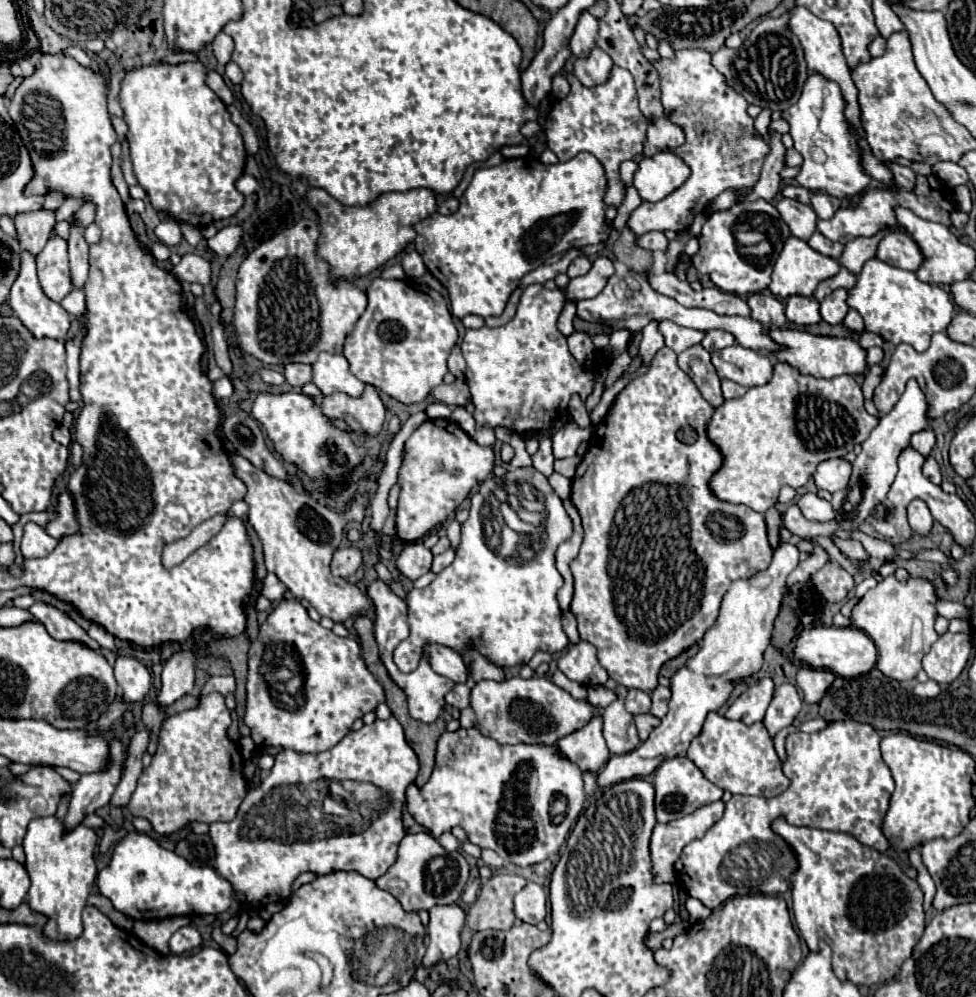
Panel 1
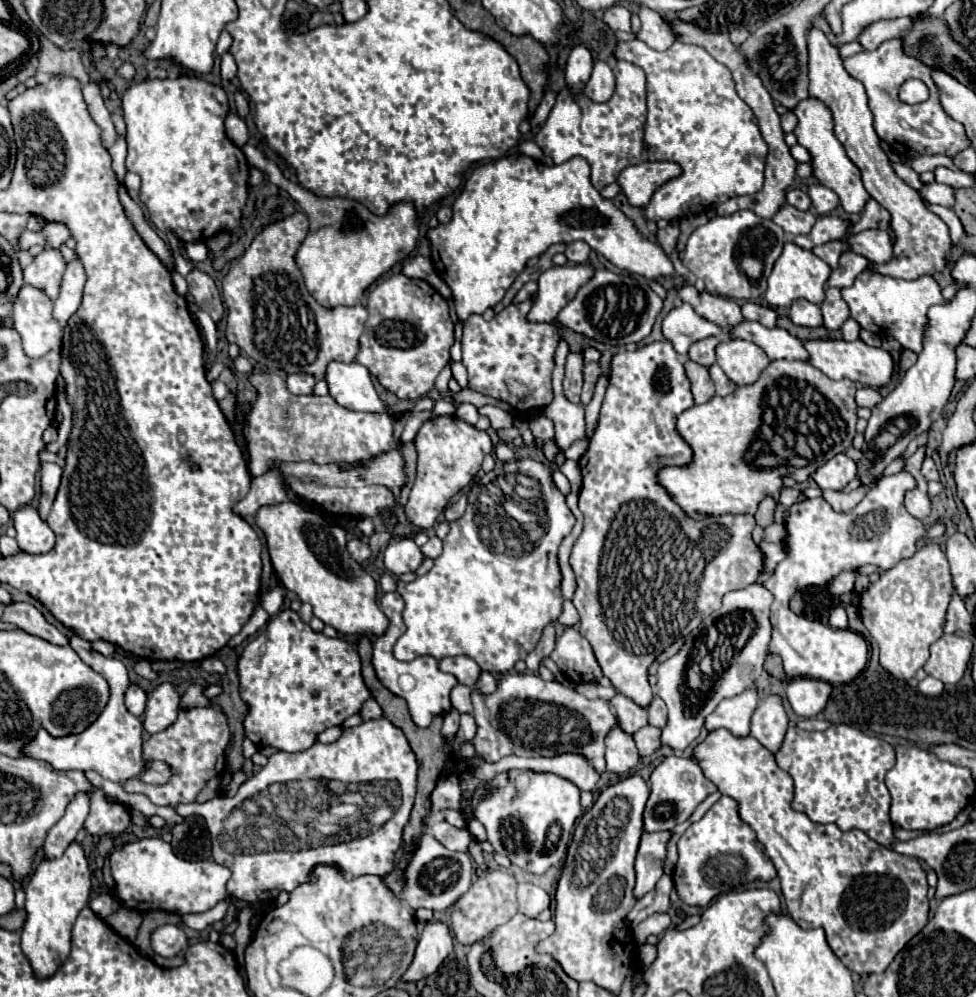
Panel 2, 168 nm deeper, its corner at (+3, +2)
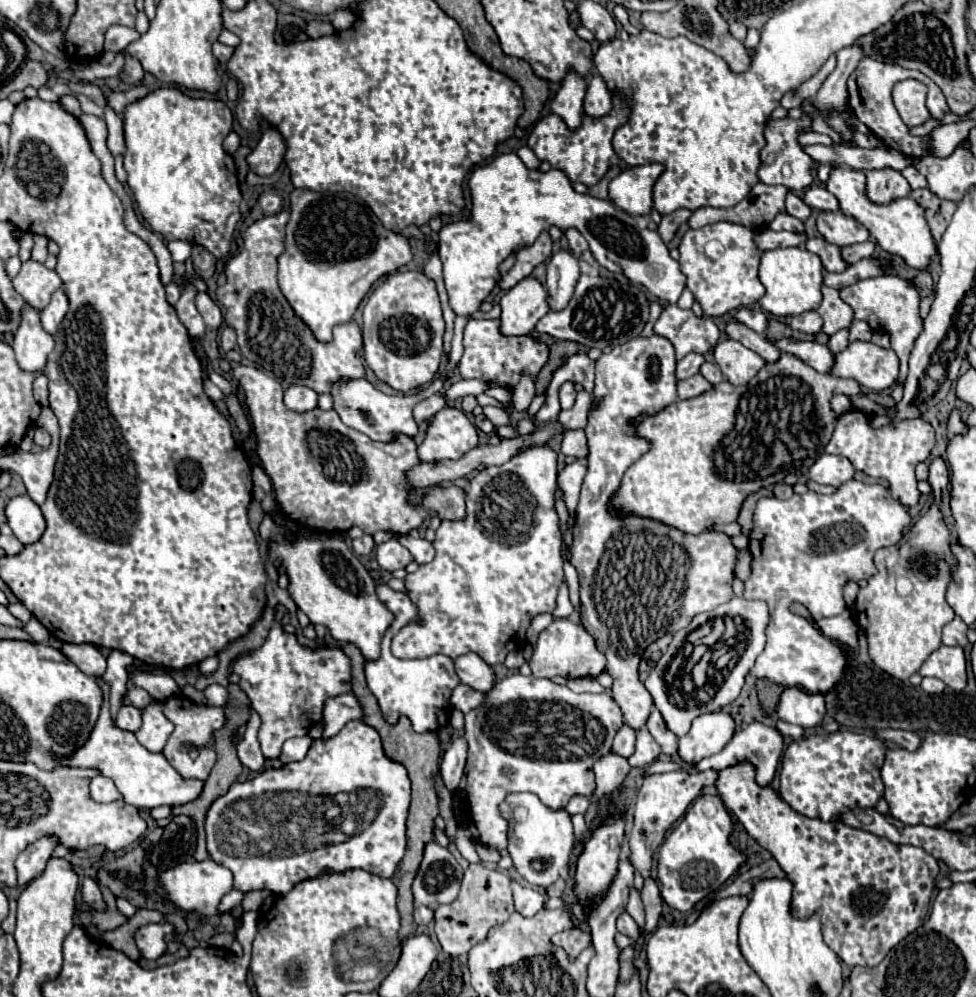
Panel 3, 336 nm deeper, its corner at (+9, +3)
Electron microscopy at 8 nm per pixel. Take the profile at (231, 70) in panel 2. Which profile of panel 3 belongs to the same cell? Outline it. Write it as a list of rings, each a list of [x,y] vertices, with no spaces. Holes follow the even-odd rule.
[[[214,42],[214,46],[212,46],[212,52],[214,52],[214,56],[218,58],[218,62],[228,62],[230,60],[230,56],[232,56],[232,48],[230,46],[224,46],[224,44],[220,44],[220,42]]]

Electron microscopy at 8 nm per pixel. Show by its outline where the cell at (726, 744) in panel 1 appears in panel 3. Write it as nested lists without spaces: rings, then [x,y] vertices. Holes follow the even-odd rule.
[[[750,764],[722,770],[716,788],[724,806],[734,812],[734,816],[744,824],[746,832],[778,860],[786,876],[794,882],[794,914],[806,918],[820,910],[824,942],[848,966],[878,966],[902,938],[922,924],[930,906],[934,880],[940,874],[940,862],[932,854],[926,854],[926,850],[916,846],[898,846],[886,838],[850,828],[842,822],[822,822],[800,816],[784,800],[780,800],[772,786],[760,788],[754,782],[754,768]]]

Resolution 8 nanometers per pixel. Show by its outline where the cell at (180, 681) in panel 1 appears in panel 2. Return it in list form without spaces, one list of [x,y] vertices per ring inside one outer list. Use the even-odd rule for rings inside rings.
[[[172,681],[160,683],[150,695],[144,713],[144,729],[146,733],[158,733],[176,721],[180,709],[180,695]]]

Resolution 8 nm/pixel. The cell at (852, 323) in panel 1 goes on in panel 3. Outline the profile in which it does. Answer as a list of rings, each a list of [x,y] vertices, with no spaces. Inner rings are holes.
[[[844,328],[844,330],[838,330],[834,336],[830,336],[828,348],[830,348],[834,354],[842,352],[846,346],[848,346],[848,330],[846,330],[846,328]]]

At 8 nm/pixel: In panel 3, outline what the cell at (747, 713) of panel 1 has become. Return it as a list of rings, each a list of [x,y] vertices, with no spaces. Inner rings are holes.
[[[724,712],[702,714],[694,718],[686,736],[678,738],[678,756],[686,764],[698,764],[702,758],[720,752],[734,736],[734,720]]]

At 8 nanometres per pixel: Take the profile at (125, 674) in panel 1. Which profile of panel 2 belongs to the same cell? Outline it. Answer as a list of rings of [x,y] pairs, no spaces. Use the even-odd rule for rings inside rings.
[[[132,683],[126,691],[126,707],[130,713],[134,713],[136,717],[140,717],[144,713],[144,707],[146,707],[146,693],[140,685]]]

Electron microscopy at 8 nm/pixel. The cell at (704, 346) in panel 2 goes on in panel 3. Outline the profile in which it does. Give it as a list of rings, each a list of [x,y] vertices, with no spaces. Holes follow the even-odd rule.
[[[688,354],[686,358],[682,358],[676,364],[676,380],[686,380],[686,378],[698,374],[702,362],[704,362],[704,356],[702,354]]]

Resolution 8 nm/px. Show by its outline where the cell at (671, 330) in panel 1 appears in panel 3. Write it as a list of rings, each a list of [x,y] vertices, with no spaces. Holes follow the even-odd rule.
[[[668,304],[662,310],[658,322],[654,324],[654,332],[672,342],[678,360],[690,352],[706,354],[720,338],[720,330],[712,318],[698,318],[692,310],[682,310],[676,304]]]

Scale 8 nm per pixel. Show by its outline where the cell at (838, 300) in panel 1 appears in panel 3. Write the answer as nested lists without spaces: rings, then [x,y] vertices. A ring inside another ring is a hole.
[[[822,286],[822,302],[818,306],[818,314],[824,318],[824,332],[828,336],[832,336],[834,332],[842,330],[842,328],[850,328],[852,320],[854,320],[854,312],[850,310],[850,306],[840,298],[838,290]]]

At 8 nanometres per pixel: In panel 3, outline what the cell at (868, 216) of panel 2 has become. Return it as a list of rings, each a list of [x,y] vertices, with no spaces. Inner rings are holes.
[[[882,168],[882,170],[870,170],[866,174],[868,178],[868,196],[876,204],[886,204],[894,198],[902,198],[910,194],[910,184],[906,178],[894,170],[894,168]]]

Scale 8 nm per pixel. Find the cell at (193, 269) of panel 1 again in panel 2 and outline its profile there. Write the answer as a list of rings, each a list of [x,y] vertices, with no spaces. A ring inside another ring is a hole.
[[[194,267],[186,275],[186,283],[188,283],[188,291],[194,295],[194,299],[210,315],[224,315],[220,293],[218,293],[218,289],[216,289],[216,285],[214,285],[214,281],[212,281],[212,277],[208,273],[204,273],[198,267]]]

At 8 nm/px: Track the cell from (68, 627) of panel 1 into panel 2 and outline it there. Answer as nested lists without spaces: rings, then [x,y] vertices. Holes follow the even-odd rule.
[[[74,635],[70,641],[70,647],[80,655],[80,659],[90,665],[96,673],[100,673],[108,685],[110,685],[110,701],[104,707],[104,711],[100,713],[100,717],[86,727],[80,735],[66,735],[66,737],[52,737],[48,735],[48,731],[44,731],[42,727],[38,729],[36,737],[32,741],[28,741],[24,745],[22,755],[30,757],[30,759],[42,759],[46,763],[50,763],[54,769],[58,771],[96,771],[100,773],[104,779],[116,781],[116,783],[124,783],[130,777],[140,777],[146,783],[166,783],[170,779],[170,769],[166,763],[148,763],[148,769],[144,769],[144,759],[142,759],[142,723],[136,715],[132,715],[126,705],[124,705],[124,693],[130,685],[126,667],[112,657],[104,657],[98,651],[92,651],[92,643]]]

